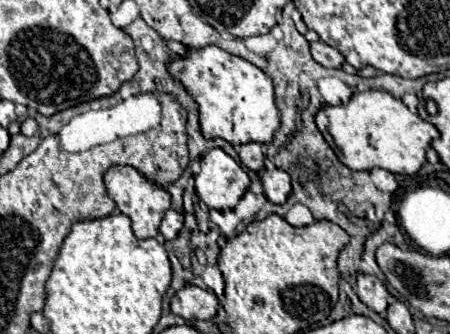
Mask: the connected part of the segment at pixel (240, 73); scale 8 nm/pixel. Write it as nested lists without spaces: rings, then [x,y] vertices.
[[[208,45],[202,49],[188,49],[186,55],[170,63],[170,71],[180,79],[200,107],[200,129],[206,139],[226,139],[238,147],[244,143],[272,143],[274,131],[280,127],[280,111],[274,103],[272,79],[256,65],[242,57]]]

